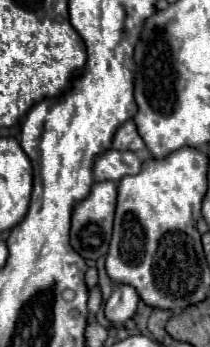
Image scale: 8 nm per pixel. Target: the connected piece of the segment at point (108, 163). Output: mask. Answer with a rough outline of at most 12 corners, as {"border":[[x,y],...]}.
{"border":[[108,149],[94,161],[94,181],[140,173],[136,153]]}

